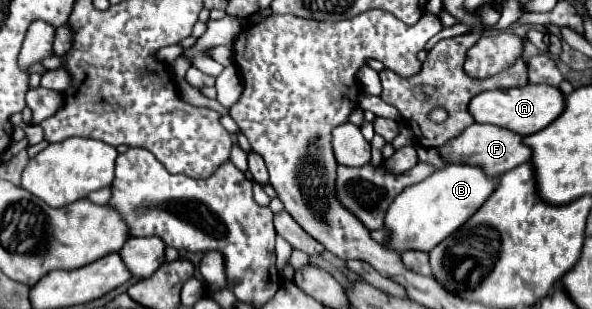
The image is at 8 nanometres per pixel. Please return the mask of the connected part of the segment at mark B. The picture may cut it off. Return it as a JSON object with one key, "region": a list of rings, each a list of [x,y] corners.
{"region":[[[448,165],[434,171],[428,179],[402,191],[402,195],[398,195],[388,207],[384,225],[390,229],[390,241],[386,247],[398,253],[408,249],[428,253],[462,227],[484,205],[494,189],[496,179],[488,177],[486,171],[476,165]]]}

